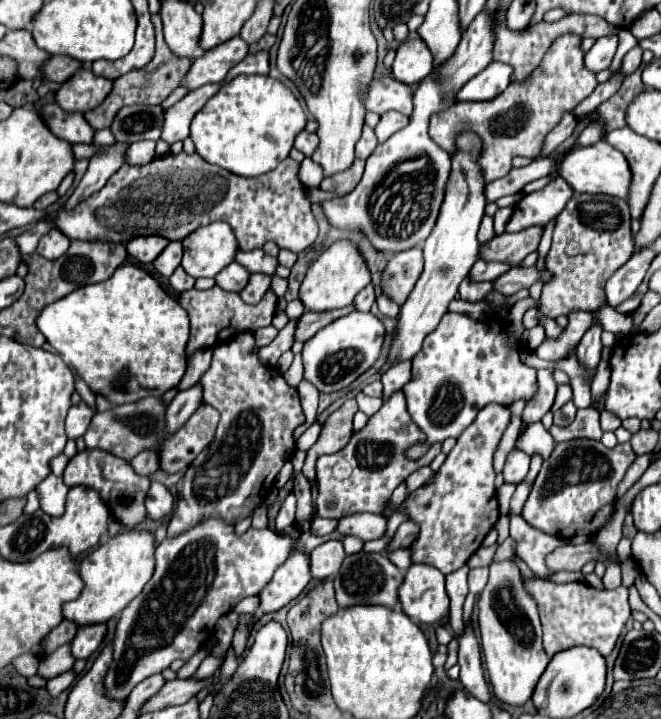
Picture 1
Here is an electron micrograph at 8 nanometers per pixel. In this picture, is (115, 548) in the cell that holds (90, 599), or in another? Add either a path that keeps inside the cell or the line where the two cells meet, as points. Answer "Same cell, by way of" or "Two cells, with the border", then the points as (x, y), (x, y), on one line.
Same cell, by way of (110, 573)

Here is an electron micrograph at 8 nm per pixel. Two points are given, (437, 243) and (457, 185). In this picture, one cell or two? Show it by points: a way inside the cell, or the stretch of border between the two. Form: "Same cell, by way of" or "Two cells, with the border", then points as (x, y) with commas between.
Same cell, by way of (456, 218)

